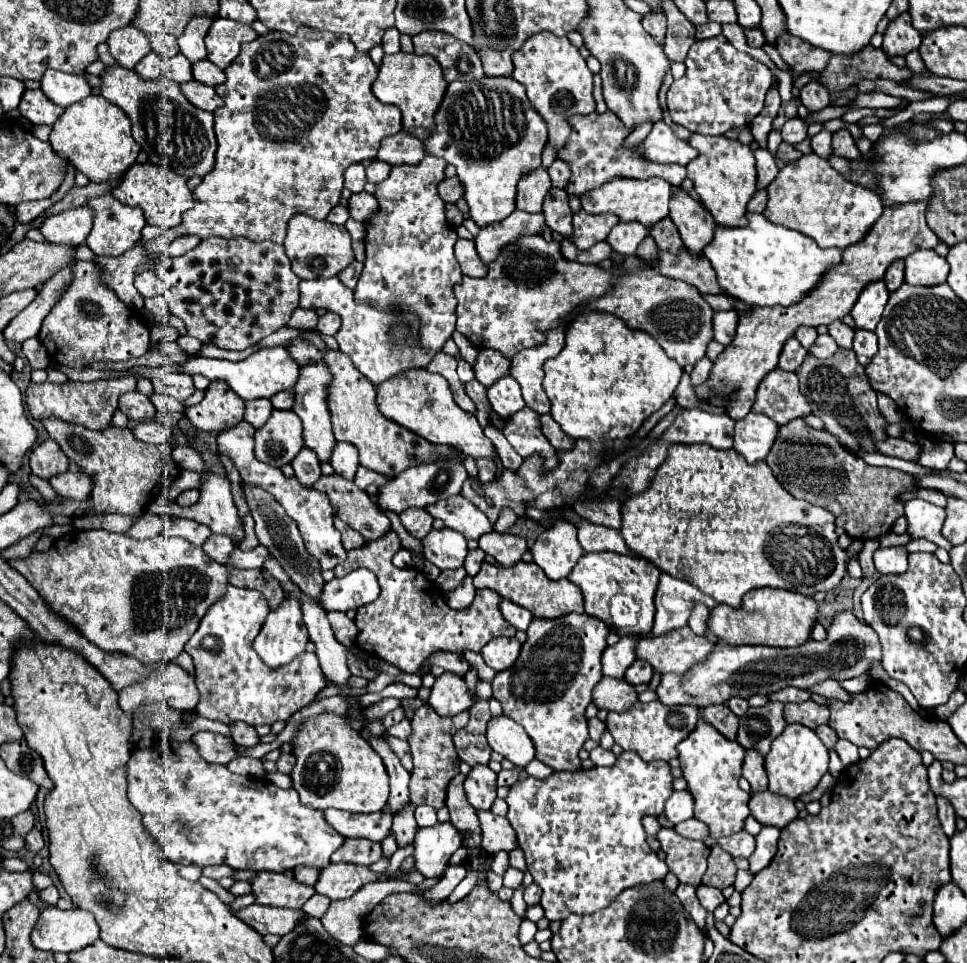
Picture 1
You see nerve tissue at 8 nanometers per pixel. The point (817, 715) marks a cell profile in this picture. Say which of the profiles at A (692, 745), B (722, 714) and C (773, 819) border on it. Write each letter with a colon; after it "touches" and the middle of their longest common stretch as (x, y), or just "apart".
A: apart
B: apart
C: apart

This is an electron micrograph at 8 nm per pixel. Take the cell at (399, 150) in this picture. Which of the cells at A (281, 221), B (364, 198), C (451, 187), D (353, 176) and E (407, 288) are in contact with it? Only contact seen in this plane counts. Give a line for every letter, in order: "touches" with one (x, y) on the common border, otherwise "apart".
A: touches (385, 138)
B: apart
C: apart
D: apart
E: touches (410, 165)

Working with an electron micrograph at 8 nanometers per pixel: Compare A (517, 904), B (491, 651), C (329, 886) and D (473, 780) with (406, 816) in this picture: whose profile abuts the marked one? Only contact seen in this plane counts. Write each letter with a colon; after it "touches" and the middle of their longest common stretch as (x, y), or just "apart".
A: apart
B: apart
C: apart
D: apart

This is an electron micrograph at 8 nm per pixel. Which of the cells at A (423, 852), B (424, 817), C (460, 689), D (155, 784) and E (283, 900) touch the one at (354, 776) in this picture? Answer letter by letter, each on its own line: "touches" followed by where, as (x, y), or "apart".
A: apart
B: apart
C: apart
D: touches (305, 804)
E: apart

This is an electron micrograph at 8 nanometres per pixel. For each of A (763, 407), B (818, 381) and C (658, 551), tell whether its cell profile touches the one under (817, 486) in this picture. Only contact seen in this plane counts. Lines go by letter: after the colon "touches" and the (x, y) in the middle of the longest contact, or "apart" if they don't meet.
A: touches (791, 420)
B: touches (837, 439)
C: touches (795, 496)

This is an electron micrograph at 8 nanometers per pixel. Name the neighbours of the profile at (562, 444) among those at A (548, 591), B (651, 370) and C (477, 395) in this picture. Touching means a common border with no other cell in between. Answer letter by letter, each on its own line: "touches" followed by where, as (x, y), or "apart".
A: apart
B: touches (560, 427)
C: apart

